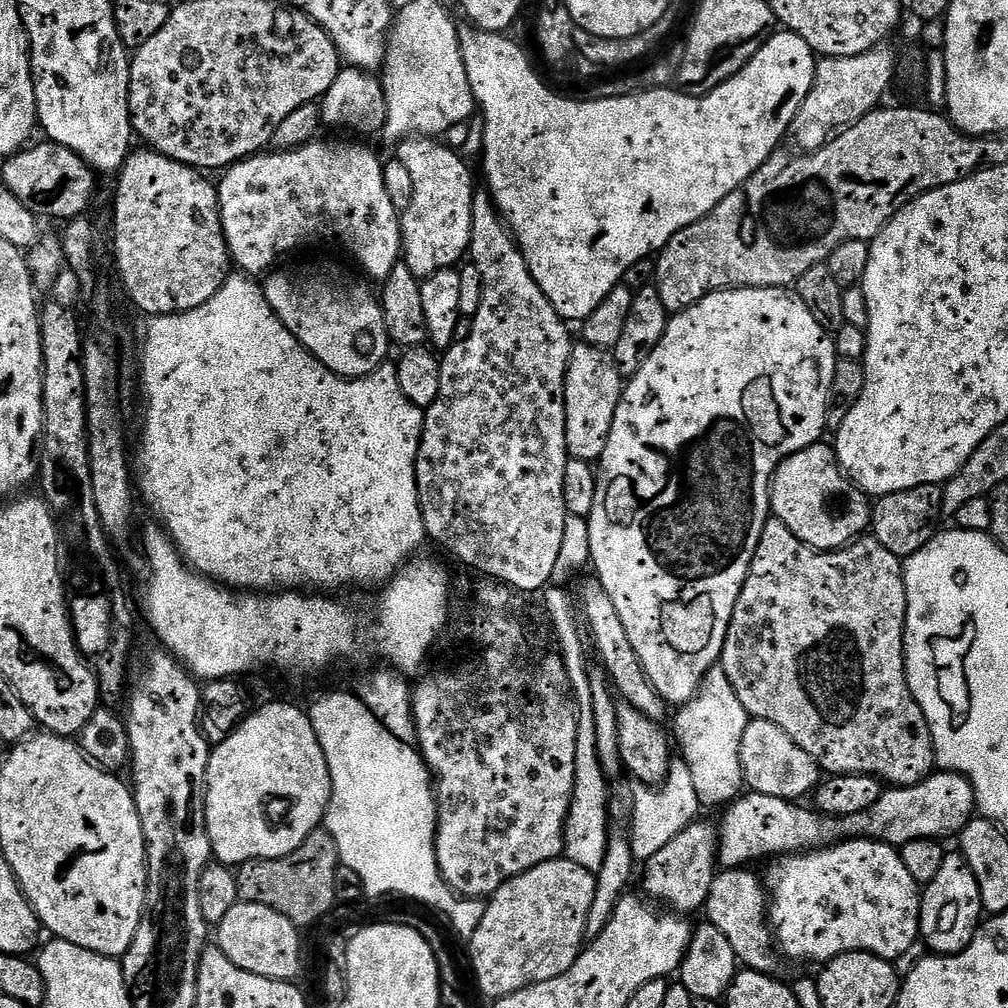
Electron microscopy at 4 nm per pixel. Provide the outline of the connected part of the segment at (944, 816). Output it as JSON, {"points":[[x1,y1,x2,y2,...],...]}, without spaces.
{"points":[[937,771,921,784,913,788,889,787,881,791,878,802,862,814,849,816,823,817,811,807,799,808,799,803,782,798,770,798,770,794,758,794,749,791,727,805,724,821,718,824,718,864,724,870,740,870,752,866,755,860,764,860,767,856,791,857,793,854,807,854,829,846,842,844,847,840,878,840,893,846,903,846,915,840,939,840,944,836,955,837,968,827,974,816,976,800,972,788,963,776,954,772]]}

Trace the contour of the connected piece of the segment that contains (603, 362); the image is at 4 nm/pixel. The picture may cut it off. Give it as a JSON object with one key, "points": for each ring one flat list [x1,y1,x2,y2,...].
{"points":[[583,342,577,343,570,354,570,362,566,370,566,386,564,387,566,446,571,459,599,461,600,455,606,450,606,442,610,438,610,426,614,426,614,414,620,405,621,395,622,377,611,355,603,348,595,348]]}

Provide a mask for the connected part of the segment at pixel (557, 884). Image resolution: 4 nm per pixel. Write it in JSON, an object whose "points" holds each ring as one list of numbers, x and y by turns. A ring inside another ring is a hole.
{"points":[[561,858,542,862,542,866,518,874,493,892,468,948,481,994,495,1002,570,970,586,940,586,922,595,889,594,873]]}

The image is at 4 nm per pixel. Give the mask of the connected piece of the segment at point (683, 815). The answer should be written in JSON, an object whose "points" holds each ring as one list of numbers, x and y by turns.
{"points":[[682,758,673,759,672,769,660,794,654,793,657,791,648,786,640,786,637,789,637,792,634,792,632,806,633,819,630,839,632,853,636,856,637,861,646,862,651,856,658,854,661,844,670,842,699,817,696,815,702,812,702,805,694,790,694,778,690,778,688,763]]}

